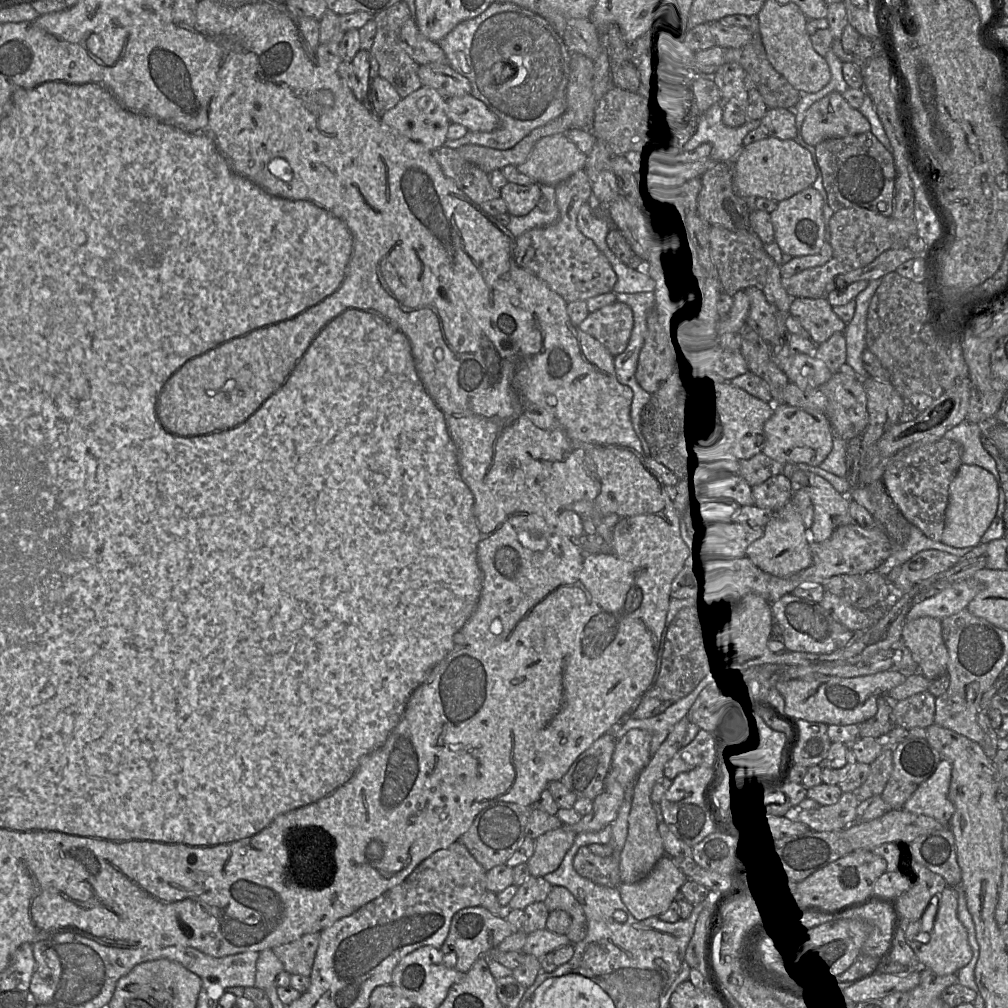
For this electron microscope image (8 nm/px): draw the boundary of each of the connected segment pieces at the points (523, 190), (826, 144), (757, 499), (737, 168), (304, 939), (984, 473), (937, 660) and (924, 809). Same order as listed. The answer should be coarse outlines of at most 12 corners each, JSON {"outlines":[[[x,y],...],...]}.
{"outlines":[[[509,182],[500,192],[507,213],[530,213],[543,195],[538,183]],[[871,131],[815,153],[833,212],[893,212],[892,153]],[[779,474],[751,487],[752,505],[775,512],[791,500]],[[768,136],[732,162],[747,200],[780,202],[811,187],[810,152]],[[320,932],[273,952],[290,974],[310,976]],[[962,464],[949,485],[940,542],[976,547],[994,520],[999,483]],[[941,620],[906,621],[901,642],[919,672],[934,680],[947,673]],[[940,760],[903,808],[949,824],[951,764]]]}

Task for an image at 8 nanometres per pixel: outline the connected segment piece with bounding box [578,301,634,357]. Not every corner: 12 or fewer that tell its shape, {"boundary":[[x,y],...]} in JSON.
{"boundary":[[616,301],[578,327],[615,357],[627,347],[632,309]]}

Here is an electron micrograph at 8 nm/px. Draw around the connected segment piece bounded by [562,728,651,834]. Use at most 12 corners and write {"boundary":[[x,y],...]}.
{"boundary":[[651,734],[617,740],[604,789],[592,810],[568,827],[597,832],[618,815],[627,786],[651,759]]}

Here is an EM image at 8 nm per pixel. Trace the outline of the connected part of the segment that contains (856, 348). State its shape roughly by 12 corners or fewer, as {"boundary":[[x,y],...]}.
{"boundary":[[882,278],[869,281],[855,301],[843,331],[846,363],[858,377],[870,377],[862,362],[870,301]]}

